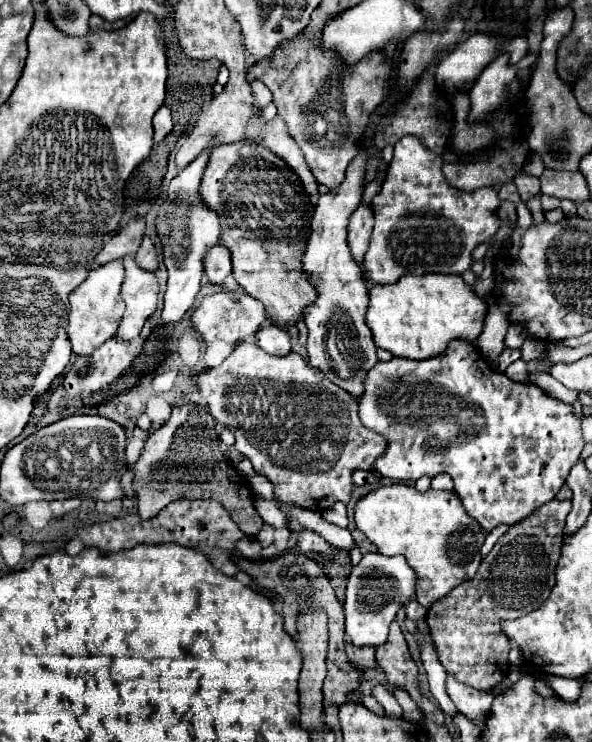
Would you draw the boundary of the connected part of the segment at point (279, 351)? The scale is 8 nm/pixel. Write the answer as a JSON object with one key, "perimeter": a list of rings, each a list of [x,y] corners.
{"perimeter":[[[261,326],[255,336],[253,336],[255,344],[265,350],[267,354],[275,354],[275,356],[283,356],[291,352],[291,342],[289,342],[289,334],[287,330],[281,330],[279,326]]]}

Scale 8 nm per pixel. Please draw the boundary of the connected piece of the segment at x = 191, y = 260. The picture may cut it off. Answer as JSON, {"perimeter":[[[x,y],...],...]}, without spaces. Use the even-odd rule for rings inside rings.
{"perimeter":[[[211,146],[171,180],[165,192],[165,200],[157,208],[155,226],[157,226],[159,240],[163,244],[163,262],[169,274],[167,290],[163,296],[165,306],[161,314],[165,324],[181,320],[187,314],[187,310],[193,306],[203,278],[203,256],[207,254],[209,246],[219,244],[219,234],[221,234],[219,214],[215,214],[215,210],[211,210],[209,206],[203,206],[203,200],[199,198],[199,182],[207,168],[209,152]]]}

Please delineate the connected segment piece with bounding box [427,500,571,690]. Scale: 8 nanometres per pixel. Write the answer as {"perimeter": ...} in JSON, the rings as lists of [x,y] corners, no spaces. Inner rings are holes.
{"perimeter":[[[551,500],[533,510],[527,518],[509,526],[493,550],[483,558],[475,578],[455,586],[427,610],[427,626],[439,662],[449,676],[457,678],[457,682],[469,684],[477,690],[491,690],[507,674],[509,640],[501,632],[499,620],[519,618],[539,608],[551,594],[569,510],[569,500]]]}

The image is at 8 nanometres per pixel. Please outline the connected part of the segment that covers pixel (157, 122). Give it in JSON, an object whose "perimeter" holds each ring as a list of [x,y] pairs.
{"perimeter":[[[161,106],[155,116],[153,116],[153,128],[155,128],[155,142],[161,142],[173,128],[173,122],[171,122],[171,110],[167,106]]]}

